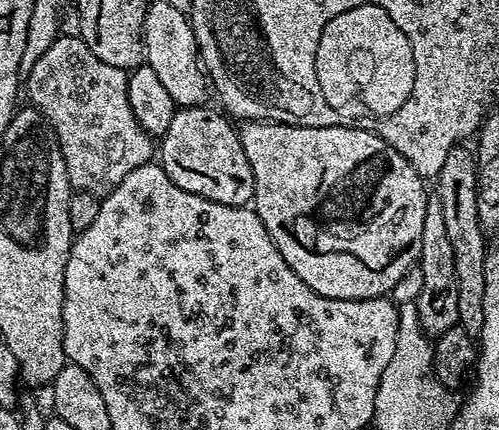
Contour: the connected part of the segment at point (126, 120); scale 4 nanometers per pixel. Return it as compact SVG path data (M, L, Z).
M64 33L57 37L34 61L34 69L26 72L27 102L39 111L44 122L52 129L62 157L66 161L66 173L70 185L76 191L85 191L97 197L108 195L134 169L153 162L154 139L138 125L134 117L134 109L130 109L128 96L128 71L123 67L106 65L85 45L83 39L72 33Z

